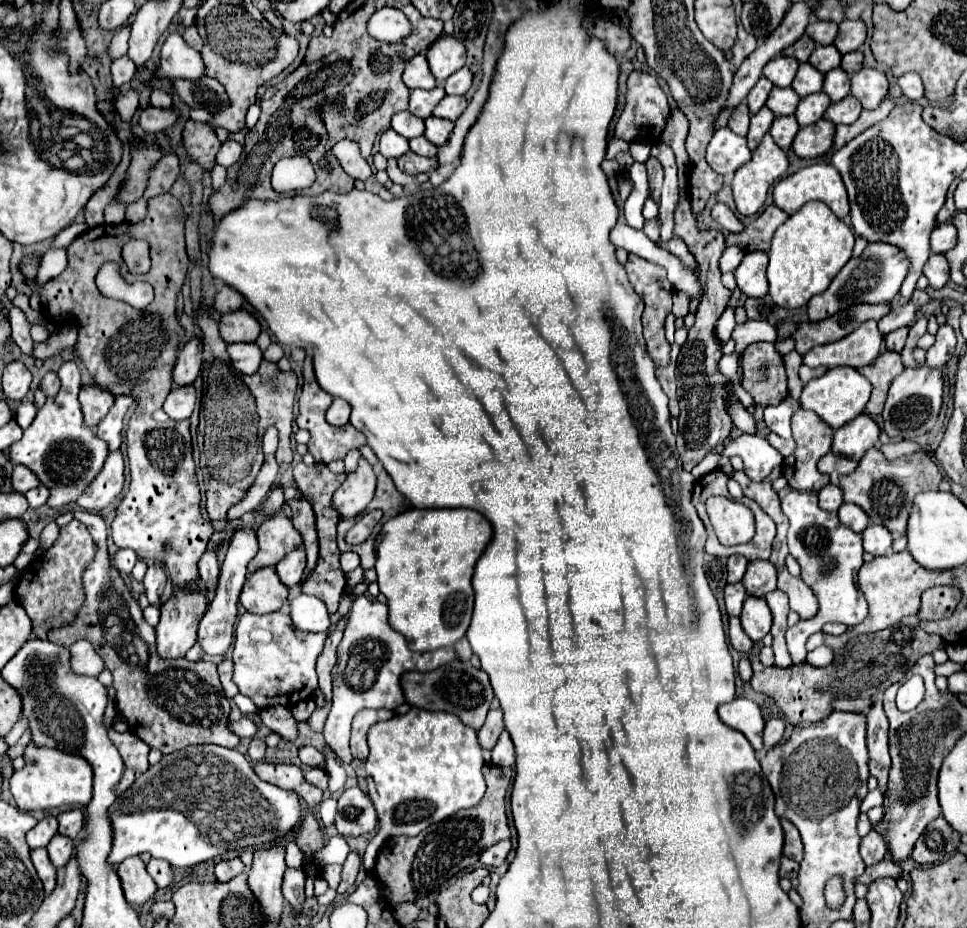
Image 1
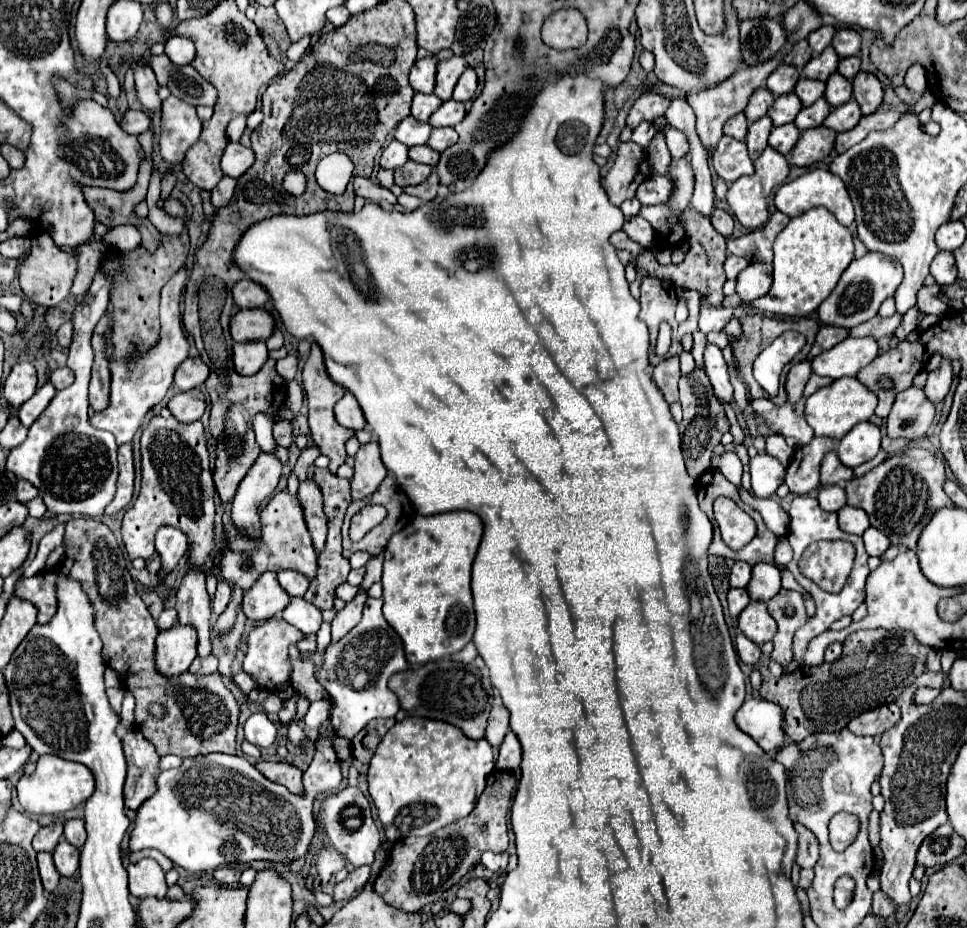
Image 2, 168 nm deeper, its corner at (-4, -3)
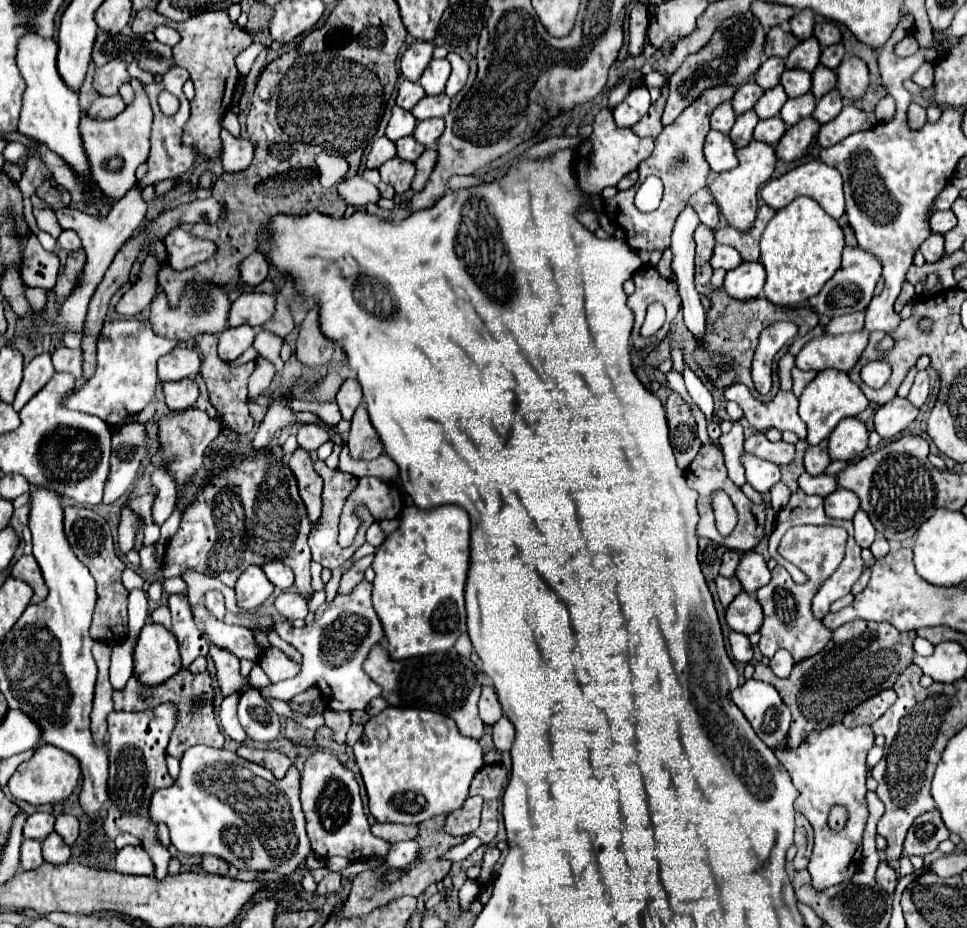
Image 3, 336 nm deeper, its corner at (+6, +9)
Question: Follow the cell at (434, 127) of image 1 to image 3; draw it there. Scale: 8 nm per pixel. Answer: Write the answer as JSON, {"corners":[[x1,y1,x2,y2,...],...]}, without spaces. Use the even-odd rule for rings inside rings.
{"corners":[[444,119,418,121,414,129,414,139,418,139,418,143,422,143,424,147,432,147,442,135,442,131,444,131]]}

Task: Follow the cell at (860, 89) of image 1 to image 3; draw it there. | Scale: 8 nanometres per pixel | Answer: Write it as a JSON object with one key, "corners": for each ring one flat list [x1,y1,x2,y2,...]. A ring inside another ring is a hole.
{"corners":[[858,57,844,59,840,63,840,67,836,69,836,75,838,75,838,89,844,97,858,101,868,91,870,73,862,59,858,59]]}

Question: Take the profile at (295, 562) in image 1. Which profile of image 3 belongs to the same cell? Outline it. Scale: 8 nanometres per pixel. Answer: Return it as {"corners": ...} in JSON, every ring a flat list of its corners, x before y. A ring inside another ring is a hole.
{"corners":[[272,561,272,563,266,563,262,569,264,569,266,577,274,583,274,587,276,587,276,589,286,591,288,587,292,587,292,585,294,585,294,573,292,573,292,571,290,571,290,567,286,567,284,563]]}

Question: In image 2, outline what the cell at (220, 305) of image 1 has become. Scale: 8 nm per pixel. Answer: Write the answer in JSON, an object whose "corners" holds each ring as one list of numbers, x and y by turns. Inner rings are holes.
{"corners":[[244,277,242,281,238,281,232,289,234,295,234,303,240,309,252,309,252,307,264,307,270,299,270,295,264,291,264,287,256,285,256,281]]}

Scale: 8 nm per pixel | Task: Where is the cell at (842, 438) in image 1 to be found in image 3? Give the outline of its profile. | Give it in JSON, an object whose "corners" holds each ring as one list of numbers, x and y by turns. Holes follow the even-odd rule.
{"corners":[[858,417,842,419,838,427,830,433,830,445,828,453,832,459,844,459,844,461,854,461,864,453,868,447,868,429,864,421]]}

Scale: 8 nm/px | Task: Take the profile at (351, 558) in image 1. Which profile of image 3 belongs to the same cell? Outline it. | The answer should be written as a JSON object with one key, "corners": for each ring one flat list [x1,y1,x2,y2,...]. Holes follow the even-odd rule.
{"corners":[[372,523,372,525,368,527,368,531,366,531,366,543,374,545,374,547,380,547,384,539,386,539,386,535,382,533,380,525,378,525,378,523]]}

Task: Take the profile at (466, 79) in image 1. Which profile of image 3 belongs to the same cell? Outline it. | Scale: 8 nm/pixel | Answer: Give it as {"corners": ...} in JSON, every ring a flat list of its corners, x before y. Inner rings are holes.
{"corners":[[448,53,446,59,452,65,452,75,450,75,448,83,446,83,446,95,454,97,464,87,466,79,468,79,468,63,460,55,456,55,456,53]]}

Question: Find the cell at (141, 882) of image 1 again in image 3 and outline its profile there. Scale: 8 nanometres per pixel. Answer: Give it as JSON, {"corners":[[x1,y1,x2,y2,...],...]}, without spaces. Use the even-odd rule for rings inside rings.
{"corners":[[128,845,116,853,116,871,126,875,152,875,154,863,142,847]]}

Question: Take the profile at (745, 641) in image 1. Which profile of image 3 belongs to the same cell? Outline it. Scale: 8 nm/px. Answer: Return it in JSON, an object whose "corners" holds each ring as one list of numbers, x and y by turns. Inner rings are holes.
{"corners":[[732,631,730,633,730,649,732,649,732,655,736,661,740,663,748,663,752,659,752,645,750,645,750,639,738,631]]}

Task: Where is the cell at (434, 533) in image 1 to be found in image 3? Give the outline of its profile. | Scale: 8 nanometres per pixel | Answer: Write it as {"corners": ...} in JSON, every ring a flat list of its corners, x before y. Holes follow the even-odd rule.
{"corners":[[442,505,434,509,418,509,418,507,406,507,400,517,400,527,386,537,386,541,376,549,372,569,376,573,373,580,372,603,386,635,388,643,388,653,392,659,410,659,410,657,420,657,420,655,432,655,432,653,446,653,452,649,454,641,458,639,460,633,466,631,466,609,464,609,464,583,466,583,466,571,468,571,468,557,470,557,470,519,466,511,458,505]]}

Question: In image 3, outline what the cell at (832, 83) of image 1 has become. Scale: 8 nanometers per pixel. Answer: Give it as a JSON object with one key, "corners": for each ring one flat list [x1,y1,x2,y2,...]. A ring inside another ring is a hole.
{"corners":[[818,65,812,71,812,93,816,99,820,99,822,95,826,95,828,91,832,91,836,87,836,73,824,65]]}

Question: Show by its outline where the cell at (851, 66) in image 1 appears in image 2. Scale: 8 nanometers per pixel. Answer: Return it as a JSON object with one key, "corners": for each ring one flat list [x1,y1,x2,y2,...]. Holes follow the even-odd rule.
{"corners":[[854,55,854,57,846,57,846,59,840,59,840,65,838,65,838,73,846,79,854,79,856,73,860,71,860,57]]}

